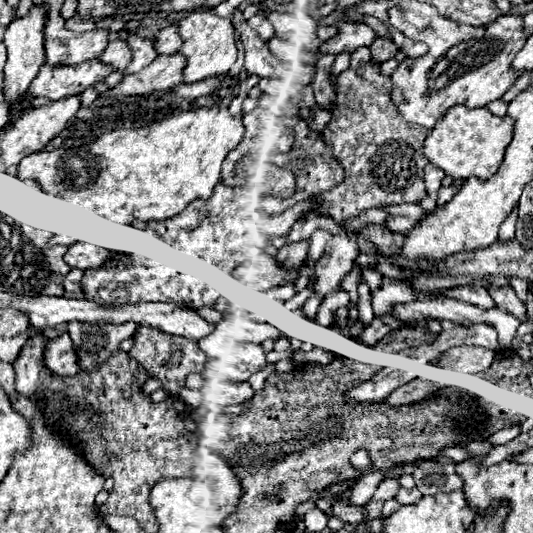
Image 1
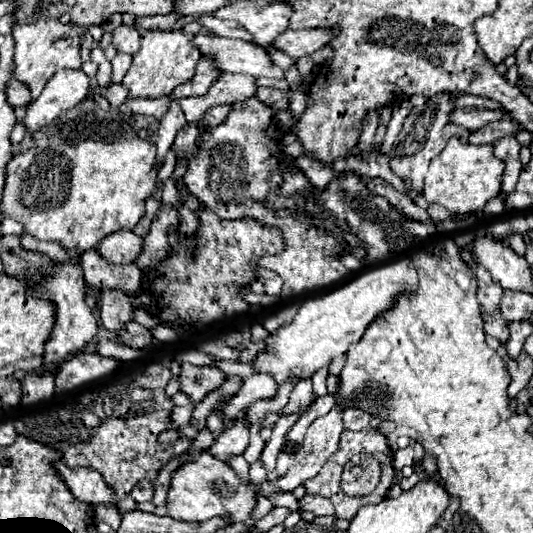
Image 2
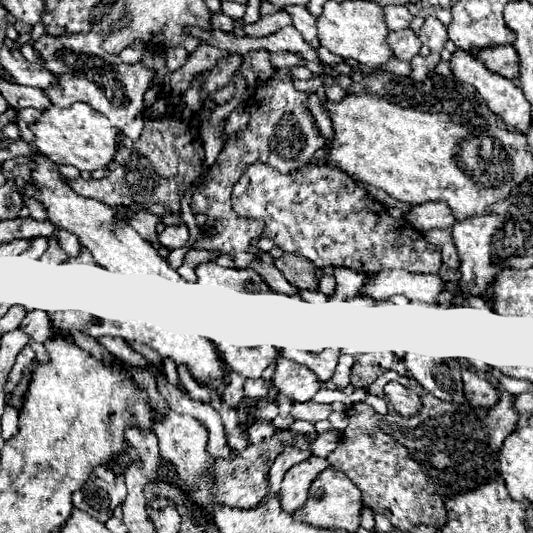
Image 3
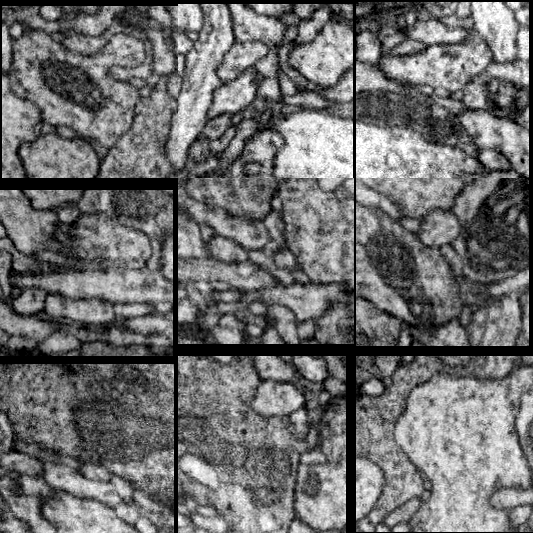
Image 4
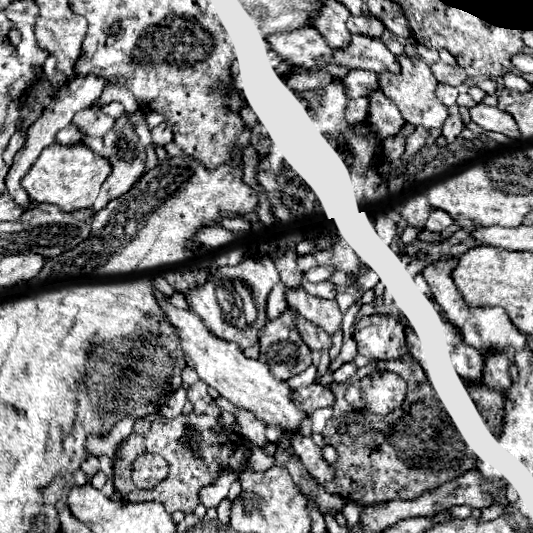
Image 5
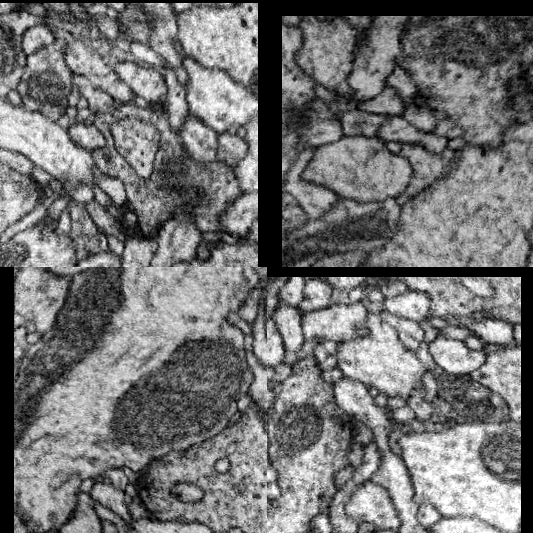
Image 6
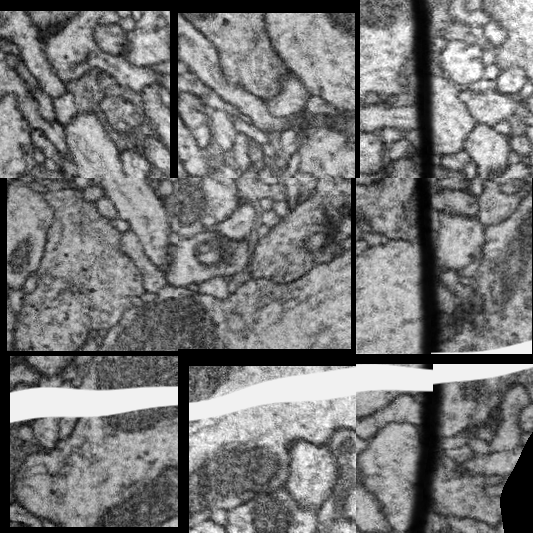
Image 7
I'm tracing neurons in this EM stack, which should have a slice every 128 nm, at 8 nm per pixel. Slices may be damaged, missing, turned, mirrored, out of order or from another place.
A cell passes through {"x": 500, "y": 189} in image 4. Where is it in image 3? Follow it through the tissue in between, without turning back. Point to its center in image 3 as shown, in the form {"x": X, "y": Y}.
{"x": 516, "y": 233}

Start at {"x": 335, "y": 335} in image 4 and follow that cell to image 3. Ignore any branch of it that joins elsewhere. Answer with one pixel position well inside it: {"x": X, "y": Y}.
{"x": 368, "y": 367}

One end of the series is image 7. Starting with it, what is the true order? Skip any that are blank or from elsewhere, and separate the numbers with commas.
7, 6, 5, 2, 3, 1, 4

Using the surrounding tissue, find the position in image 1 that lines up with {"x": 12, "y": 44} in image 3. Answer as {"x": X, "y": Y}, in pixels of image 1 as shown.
{"x": 529, "y": 39}

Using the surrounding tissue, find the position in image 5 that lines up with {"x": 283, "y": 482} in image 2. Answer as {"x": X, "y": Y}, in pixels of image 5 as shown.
{"x": 219, "y": 478}

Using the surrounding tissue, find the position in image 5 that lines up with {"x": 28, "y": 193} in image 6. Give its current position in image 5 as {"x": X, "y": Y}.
{"x": 252, "y": 449}

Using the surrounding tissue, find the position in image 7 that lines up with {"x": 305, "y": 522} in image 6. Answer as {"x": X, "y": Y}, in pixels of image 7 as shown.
{"x": 316, "y": 197}

